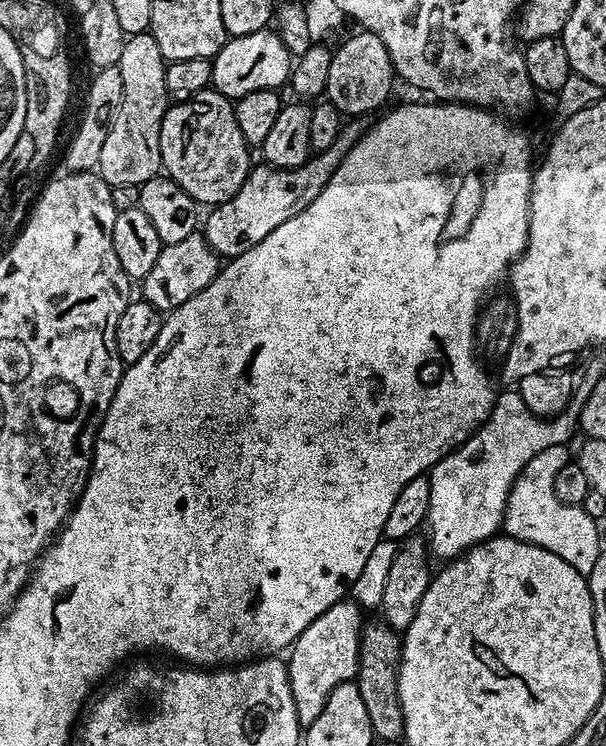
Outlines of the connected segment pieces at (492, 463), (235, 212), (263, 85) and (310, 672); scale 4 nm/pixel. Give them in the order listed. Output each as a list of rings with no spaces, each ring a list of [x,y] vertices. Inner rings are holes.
[[[501,391],[497,395],[492,412],[488,415],[487,420],[473,432],[472,437],[460,445],[455,452],[443,456],[427,473],[430,482],[430,506],[426,521],[426,540],[433,557],[437,556],[440,562],[455,560],[456,557],[473,548],[475,544],[490,540],[501,531],[508,495],[518,474],[526,466],[526,462],[530,462],[534,454],[546,450],[546,446],[567,445],[572,440],[580,422],[584,397],[585,394],[577,394],[576,403],[572,404],[572,408],[561,416],[560,420],[539,420],[526,406],[519,391]]]
[[[356,118],[349,119],[343,125],[338,134],[338,138],[334,142],[334,146],[330,146],[330,150],[325,152],[317,152],[309,155],[308,161],[297,168],[273,168],[267,162],[260,162],[260,165],[253,167],[249,171],[248,176],[242,182],[242,186],[226,203],[215,205],[211,209],[212,212],[208,217],[203,217],[202,231],[206,242],[221,258],[231,258],[238,254],[246,254],[246,250],[250,250],[250,246],[258,246],[258,242],[262,242],[262,238],[266,238],[266,234],[270,234],[270,230],[278,230],[278,226],[282,226],[282,222],[286,222],[290,218],[294,218],[294,214],[302,214],[302,210],[306,210],[306,206],[310,206],[310,202],[314,202],[314,198],[318,198],[318,194],[322,194],[322,190],[326,186],[326,182],[330,182],[330,178],[334,174],[334,170],[338,170],[338,166],[342,162],[342,158],[351,150],[360,137],[364,135],[365,125],[360,125],[361,121]]]
[[[263,28],[254,34],[229,38],[222,50],[218,50],[218,54],[212,57],[211,62],[211,87],[235,102],[246,94],[254,94],[254,90],[283,89],[283,84],[285,87],[289,83],[294,56],[283,44],[279,31]]]
[[[345,598],[330,606],[326,614],[318,614],[318,618],[314,618],[314,622],[310,622],[310,626],[306,626],[306,630],[302,630],[299,638],[292,643],[286,656],[286,663],[290,690],[294,694],[294,710],[298,710],[298,722],[302,726],[312,724],[314,718],[322,714],[322,706],[326,706],[326,698],[330,698],[334,686],[355,681],[356,671],[360,665],[362,629],[365,627],[363,615],[365,616],[365,613],[355,599]]]

